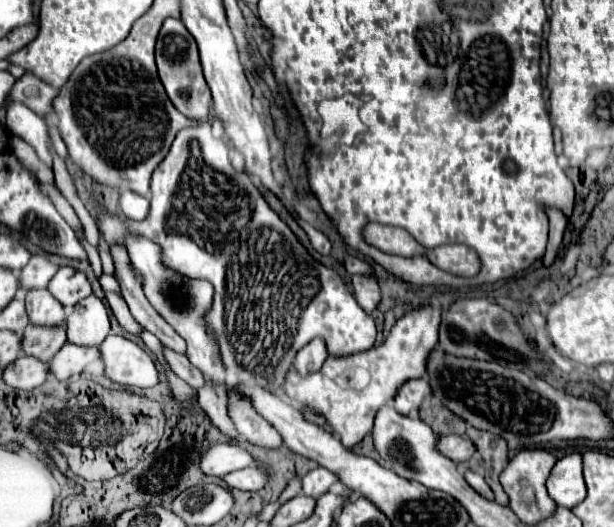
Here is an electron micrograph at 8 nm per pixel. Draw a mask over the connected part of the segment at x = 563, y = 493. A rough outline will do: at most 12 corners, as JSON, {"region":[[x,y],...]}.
{"region":[[581,454],[557,460],[547,478],[557,506],[575,508],[587,494]]}

